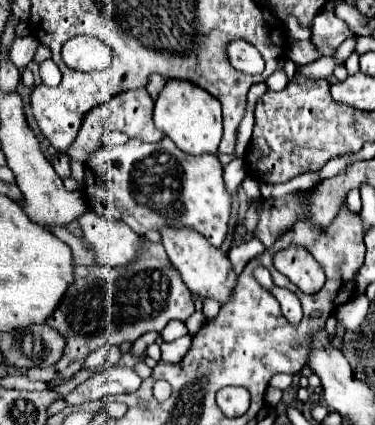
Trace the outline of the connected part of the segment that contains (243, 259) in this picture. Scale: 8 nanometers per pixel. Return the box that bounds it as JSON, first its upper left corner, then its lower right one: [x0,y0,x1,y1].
[229,237,265,273]

